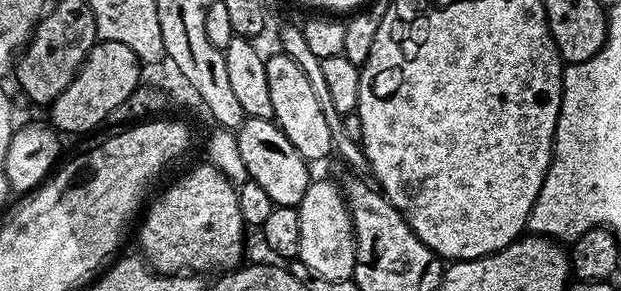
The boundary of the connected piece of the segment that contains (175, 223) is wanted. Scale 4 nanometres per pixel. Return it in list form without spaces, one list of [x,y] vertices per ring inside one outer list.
[[[211,164],[203,165],[192,166],[181,178],[174,179],[156,199],[153,197],[147,203],[139,219],[139,253],[157,274],[186,274],[201,272],[200,270],[227,272],[241,265],[246,227],[242,220],[242,212],[238,212],[237,187],[218,168]]]

